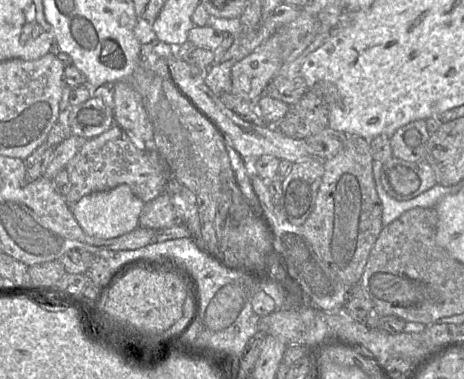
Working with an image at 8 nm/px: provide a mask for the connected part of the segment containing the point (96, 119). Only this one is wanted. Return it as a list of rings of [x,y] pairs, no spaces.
[[[91,96],[87,101],[69,108],[69,125],[72,134],[86,139],[97,137],[114,125],[113,109],[100,97]]]

